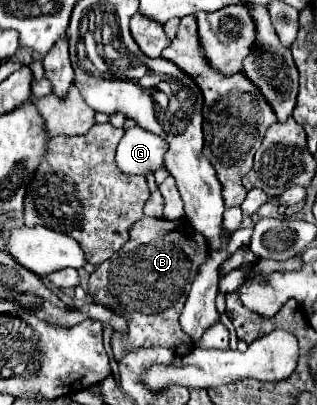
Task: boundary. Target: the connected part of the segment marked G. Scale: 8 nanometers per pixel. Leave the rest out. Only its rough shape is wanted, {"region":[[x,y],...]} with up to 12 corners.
{"region":[[138,126],[118,144],[116,166],[148,176],[164,168],[168,142]]}

